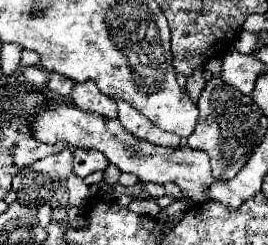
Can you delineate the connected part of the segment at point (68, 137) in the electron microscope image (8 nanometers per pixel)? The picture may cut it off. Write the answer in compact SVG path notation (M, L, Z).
M52 103L40 107L30 121L30 133L36 141L56 145L58 141L74 147L74 149L96 149L100 151L112 165L120 171L134 173L140 181L148 183L176 183L186 199L192 203L208 201L208 189L214 181L222 181L222 177L212 175L210 159L206 151L198 151L192 147L160 147L150 141L144 141L130 131L126 131L118 119L106 119L98 113L88 113L78 109L76 105L66 103Z

